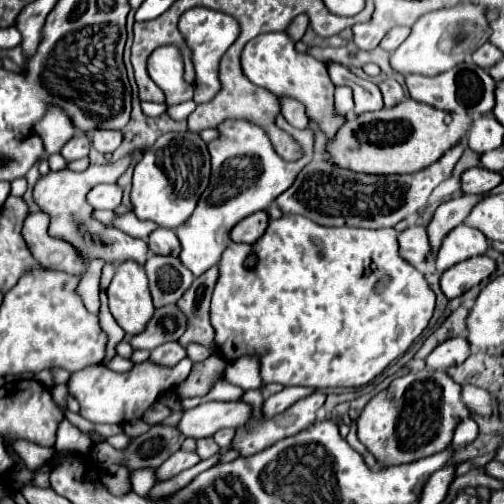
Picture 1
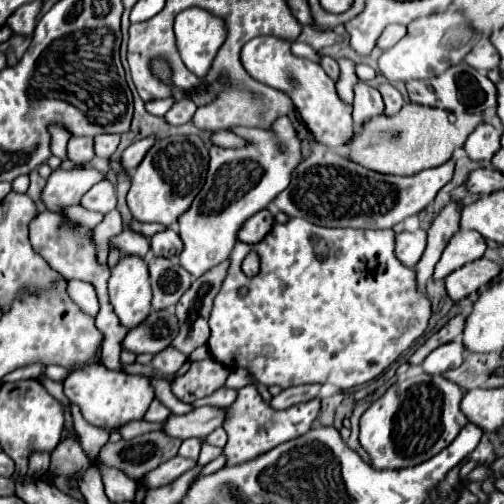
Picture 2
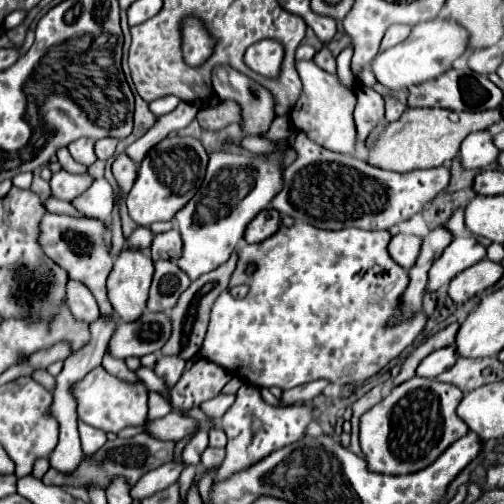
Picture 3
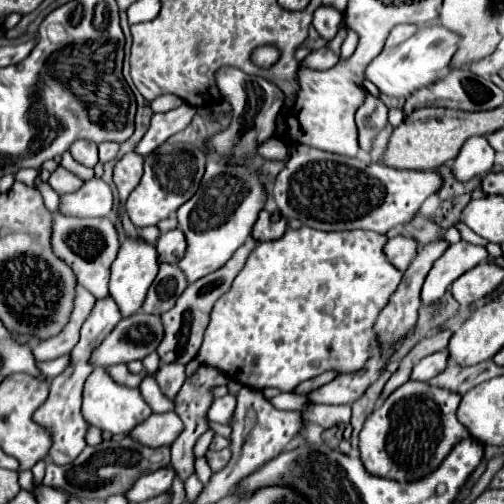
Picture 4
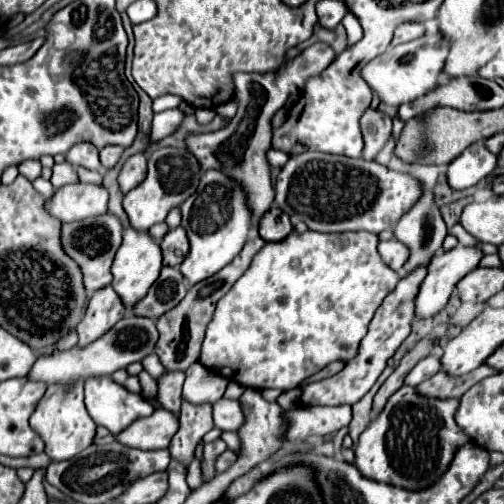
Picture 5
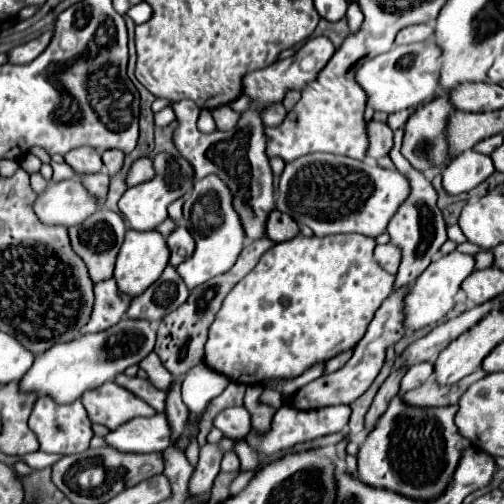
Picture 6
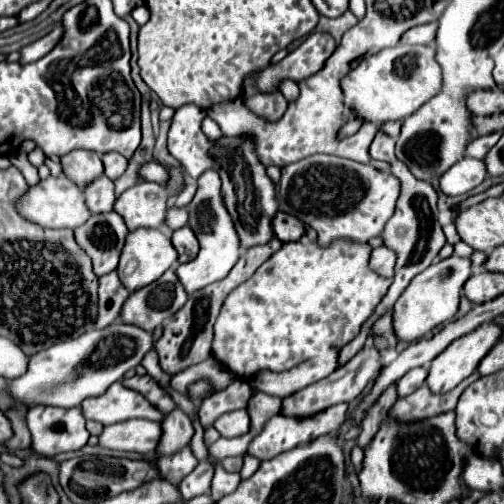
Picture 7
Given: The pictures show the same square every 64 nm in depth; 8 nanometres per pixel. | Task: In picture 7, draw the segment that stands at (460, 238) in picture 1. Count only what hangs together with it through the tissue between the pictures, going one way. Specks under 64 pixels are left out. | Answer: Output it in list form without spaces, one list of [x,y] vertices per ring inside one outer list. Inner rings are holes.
[[[450,256],[446,260],[434,262],[430,264],[430,268],[420,272],[394,304],[392,326],[396,342],[406,342],[406,344],[416,342],[424,338],[428,332],[432,332],[436,326],[450,322],[450,318],[458,312],[460,290],[468,278],[470,278],[470,258],[460,258],[460,256]]]

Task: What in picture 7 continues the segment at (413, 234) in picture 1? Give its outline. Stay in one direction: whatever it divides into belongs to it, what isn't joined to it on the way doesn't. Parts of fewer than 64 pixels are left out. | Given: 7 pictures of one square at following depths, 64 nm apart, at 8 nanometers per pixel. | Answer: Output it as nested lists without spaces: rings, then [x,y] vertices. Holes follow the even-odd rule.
[[[380,246],[380,248],[372,250],[370,266],[374,268],[376,274],[380,274],[384,278],[392,278],[394,276],[394,262],[396,262],[396,254],[390,248]]]

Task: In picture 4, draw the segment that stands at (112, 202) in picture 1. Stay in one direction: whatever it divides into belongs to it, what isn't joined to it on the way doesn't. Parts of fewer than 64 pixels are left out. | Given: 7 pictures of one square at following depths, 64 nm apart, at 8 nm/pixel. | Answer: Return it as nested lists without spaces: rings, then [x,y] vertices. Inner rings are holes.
[[[92,178],[84,182],[80,190],[70,192],[68,196],[60,196],[58,212],[64,216],[74,216],[74,218],[108,216],[112,212],[110,186],[100,178]]]

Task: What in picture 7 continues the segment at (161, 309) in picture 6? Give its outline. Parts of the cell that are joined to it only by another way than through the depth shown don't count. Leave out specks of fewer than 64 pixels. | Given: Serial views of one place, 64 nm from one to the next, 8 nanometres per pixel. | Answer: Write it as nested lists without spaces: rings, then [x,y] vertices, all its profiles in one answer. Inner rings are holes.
[[[174,270],[164,272],[156,282],[132,292],[120,312],[122,324],[136,324],[152,332],[166,318],[174,316],[188,300]]]

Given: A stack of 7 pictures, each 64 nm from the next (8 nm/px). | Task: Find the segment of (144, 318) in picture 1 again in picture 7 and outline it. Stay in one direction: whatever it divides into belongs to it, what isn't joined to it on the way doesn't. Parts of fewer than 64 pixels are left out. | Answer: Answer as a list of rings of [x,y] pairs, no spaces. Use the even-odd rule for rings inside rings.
[[[138,228],[134,232],[128,234],[126,238],[126,246],[122,250],[120,256],[120,264],[118,264],[118,274],[122,284],[134,292],[138,288],[144,288],[148,284],[152,284],[154,280],[158,280],[168,268],[172,268],[174,264],[178,264],[178,252],[172,244],[172,240],[162,232],[162,230],[154,230],[154,228]]]

